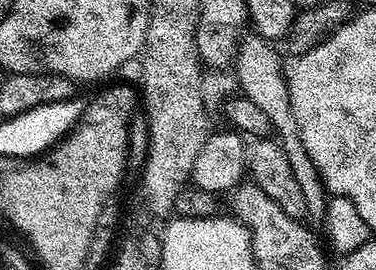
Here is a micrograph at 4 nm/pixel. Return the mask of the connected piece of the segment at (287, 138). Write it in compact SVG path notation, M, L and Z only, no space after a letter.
M253 31L244 34L242 40L239 41L238 51L235 53L233 72L239 81L242 96L251 99L257 107L261 108L261 111L264 111L265 115L269 116L276 140L288 156L296 182L300 185L300 190L304 192L306 218L320 222L325 218L329 194L323 180L320 179L320 173L313 166L313 161L305 149L305 143L301 140L301 131L298 130L297 119L293 115L292 101L289 99L287 69L275 48L277 47L272 42Z

